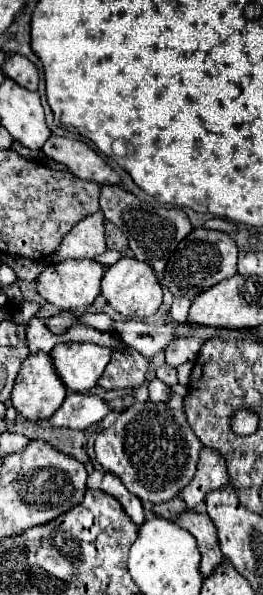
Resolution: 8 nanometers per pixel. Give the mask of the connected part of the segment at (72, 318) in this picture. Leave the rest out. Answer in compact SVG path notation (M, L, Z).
M73 311L57 313L57 315L53 315L51 319L45 321L45 325L47 325L53 333L57 333L57 335L65 333L65 331L67 331L69 327L73 327L75 323L77 323L77 313L73 313Z

